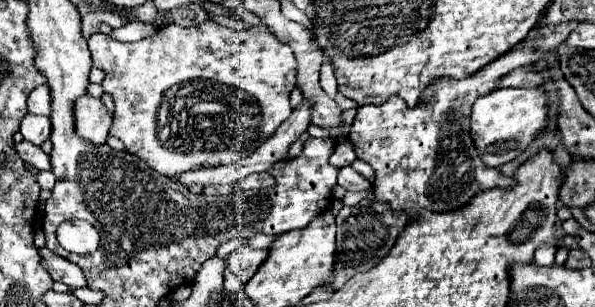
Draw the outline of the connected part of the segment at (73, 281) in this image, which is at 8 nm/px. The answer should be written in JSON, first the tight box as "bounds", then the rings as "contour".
{"bounds":[40,248,86,290],"contour":[[[48,248],[40,250],[42,256],[42,264],[46,266],[46,270],[50,272],[50,276],[58,282],[64,282],[70,290],[74,288],[86,288],[86,276],[82,272],[82,268],[78,268],[78,264],[64,260],[62,256],[52,254]]]}

